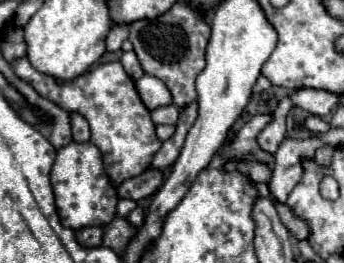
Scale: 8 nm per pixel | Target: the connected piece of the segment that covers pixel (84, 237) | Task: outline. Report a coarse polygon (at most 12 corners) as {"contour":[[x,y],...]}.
{"contour":[[85,227],[75,233],[83,247],[101,245],[101,227]]}

